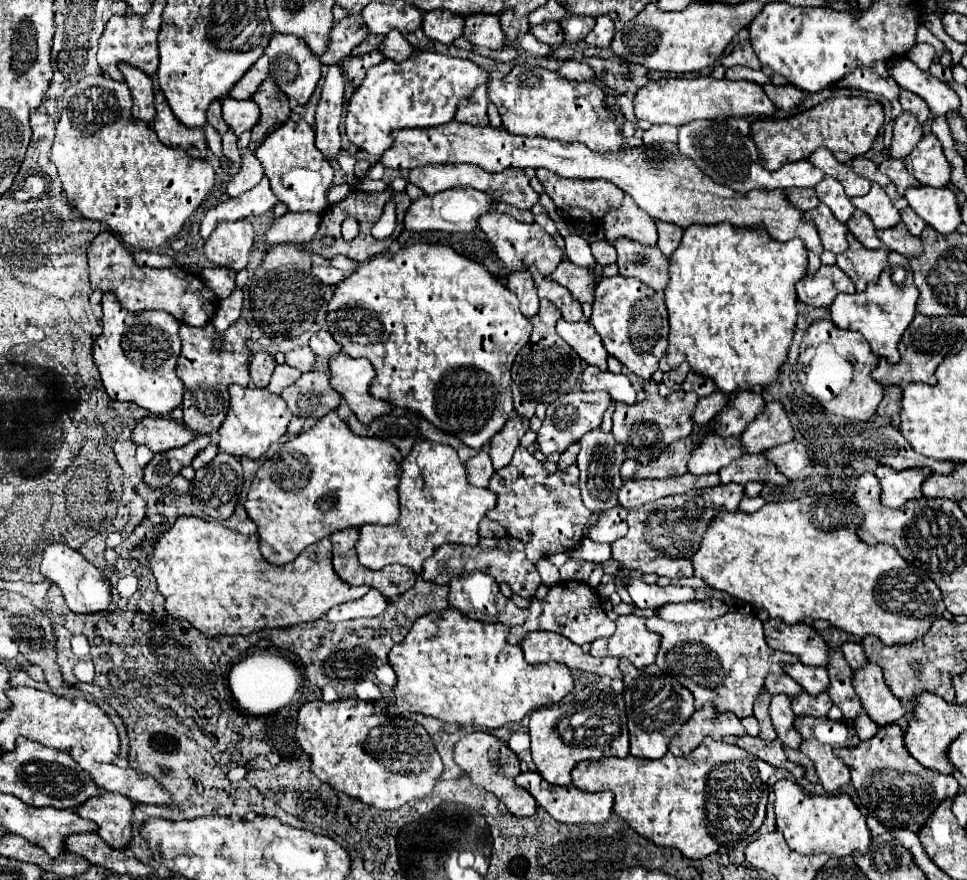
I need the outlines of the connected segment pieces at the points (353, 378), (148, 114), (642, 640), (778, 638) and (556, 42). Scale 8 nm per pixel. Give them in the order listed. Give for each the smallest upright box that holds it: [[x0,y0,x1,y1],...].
[[328,352,390,424],[118,62,156,122],[592,616,660,668],[764,618,828,666],[528,22,564,48]]

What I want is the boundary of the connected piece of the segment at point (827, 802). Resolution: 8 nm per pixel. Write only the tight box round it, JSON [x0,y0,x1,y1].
[774,780,870,858]

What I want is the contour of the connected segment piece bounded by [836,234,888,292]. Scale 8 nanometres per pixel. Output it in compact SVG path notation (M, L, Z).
M852 234L846 236L848 250L836 256L836 264L852 278L856 292L864 292L868 282L876 282L884 270L888 252L886 250L868 250Z

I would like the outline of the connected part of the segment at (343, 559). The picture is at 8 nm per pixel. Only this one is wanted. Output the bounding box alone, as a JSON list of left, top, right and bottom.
[330,528,382,588]

